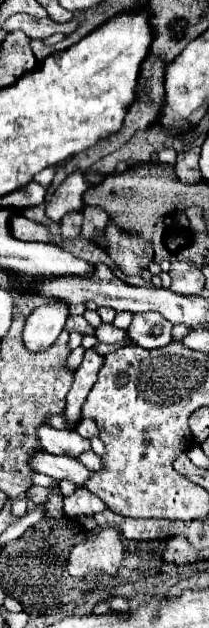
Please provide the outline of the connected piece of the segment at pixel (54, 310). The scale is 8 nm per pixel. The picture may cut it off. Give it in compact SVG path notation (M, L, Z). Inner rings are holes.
M52 299L52 303L44 303L38 309L34 309L28 315L26 327L24 327L26 347L36 353L50 347L58 339L60 331L64 329L68 311L70 311L70 305L58 299Z

